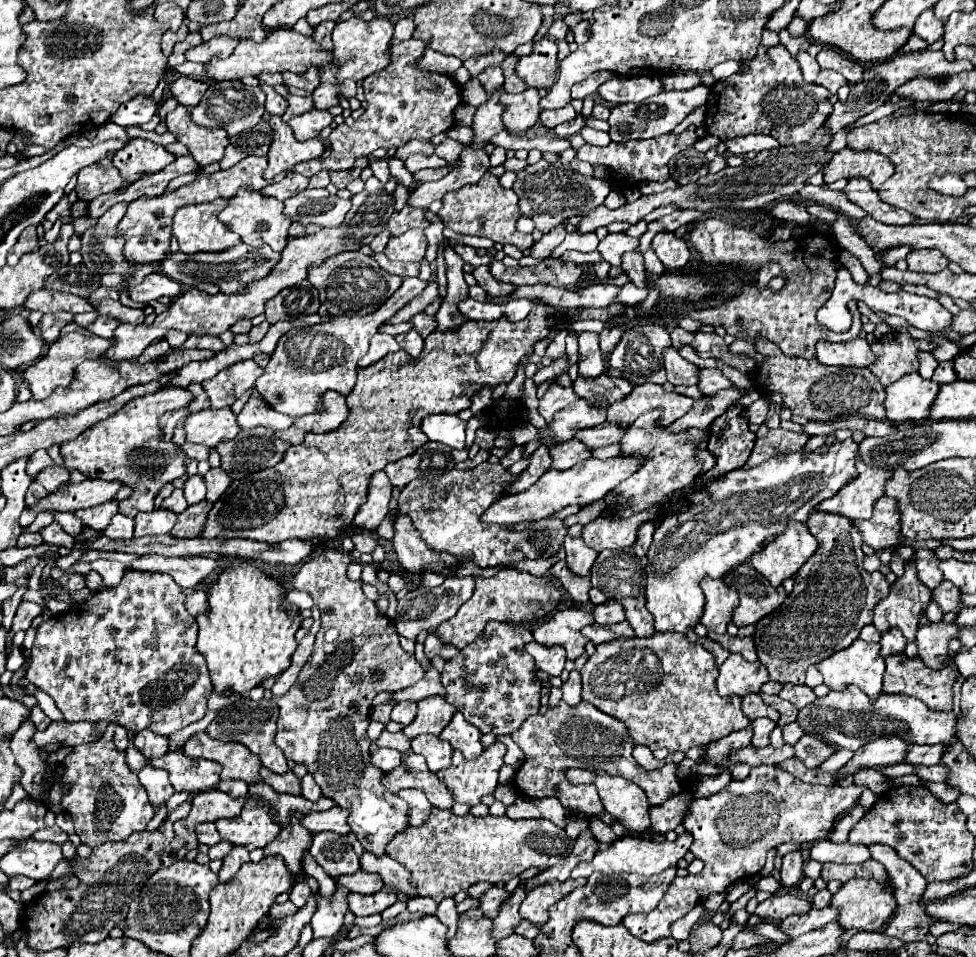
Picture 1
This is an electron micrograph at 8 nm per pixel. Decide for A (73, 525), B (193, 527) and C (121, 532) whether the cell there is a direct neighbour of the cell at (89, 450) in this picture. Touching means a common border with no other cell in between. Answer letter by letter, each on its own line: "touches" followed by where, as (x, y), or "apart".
A: apart
B: apart
C: touches (126, 515)

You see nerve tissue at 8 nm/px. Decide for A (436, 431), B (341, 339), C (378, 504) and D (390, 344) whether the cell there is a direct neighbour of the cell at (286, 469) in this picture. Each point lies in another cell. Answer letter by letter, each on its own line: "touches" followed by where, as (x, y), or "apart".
A: touches (431, 414)
B: touches (355, 383)
C: touches (365, 496)
D: touches (379, 359)

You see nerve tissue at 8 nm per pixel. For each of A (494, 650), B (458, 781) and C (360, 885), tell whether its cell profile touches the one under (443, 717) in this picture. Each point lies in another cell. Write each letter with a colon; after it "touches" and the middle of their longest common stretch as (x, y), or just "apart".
A: touches (450, 703)
B: apart
C: apart

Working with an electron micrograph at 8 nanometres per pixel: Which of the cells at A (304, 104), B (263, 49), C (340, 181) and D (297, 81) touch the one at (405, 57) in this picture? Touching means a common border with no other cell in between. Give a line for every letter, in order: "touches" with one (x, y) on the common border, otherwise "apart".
A: apart
B: apart
C: touches (350, 167)
D: apart

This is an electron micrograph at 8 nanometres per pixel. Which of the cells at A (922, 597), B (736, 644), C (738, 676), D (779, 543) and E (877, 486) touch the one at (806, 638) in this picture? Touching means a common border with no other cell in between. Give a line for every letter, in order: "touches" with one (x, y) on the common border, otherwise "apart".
A: touches (877, 603)
B: touches (755, 648)
C: touches (765, 667)
D: touches (815, 550)
E: touches (834, 514)

